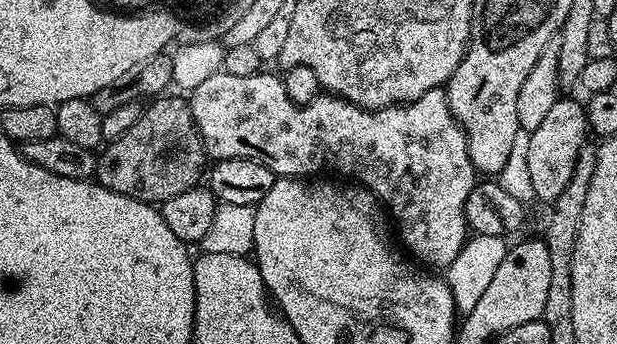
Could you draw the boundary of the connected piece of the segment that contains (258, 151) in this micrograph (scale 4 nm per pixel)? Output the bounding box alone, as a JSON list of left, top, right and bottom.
[189,71,477,267]

